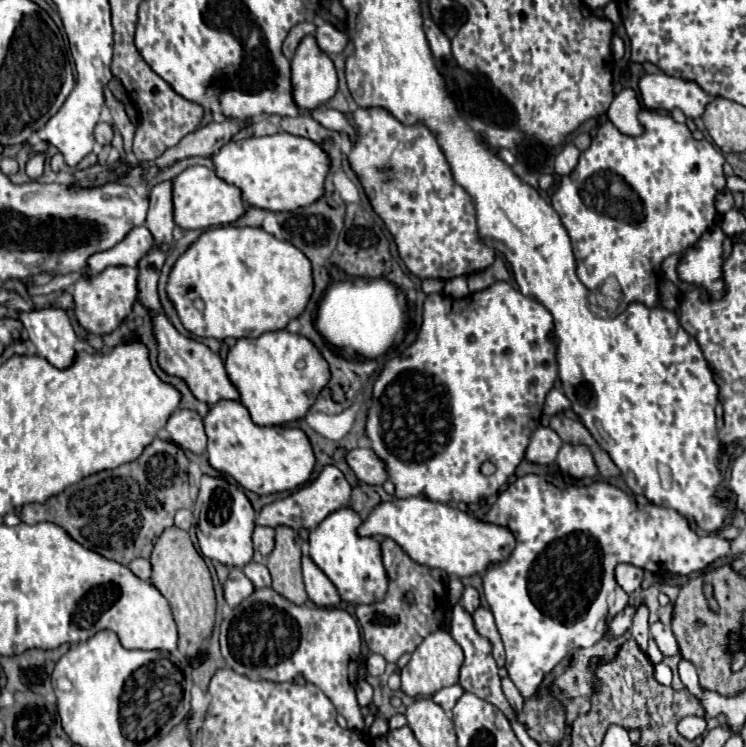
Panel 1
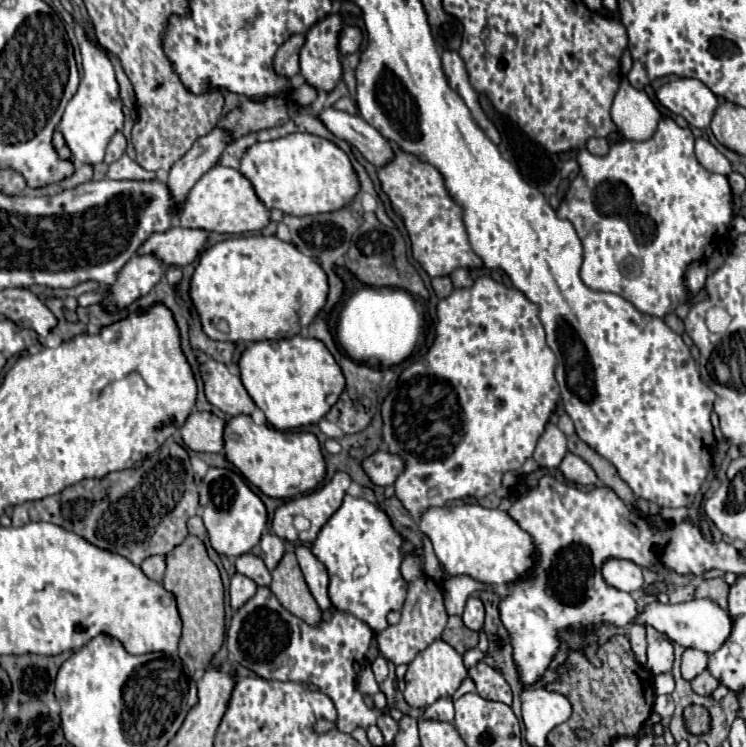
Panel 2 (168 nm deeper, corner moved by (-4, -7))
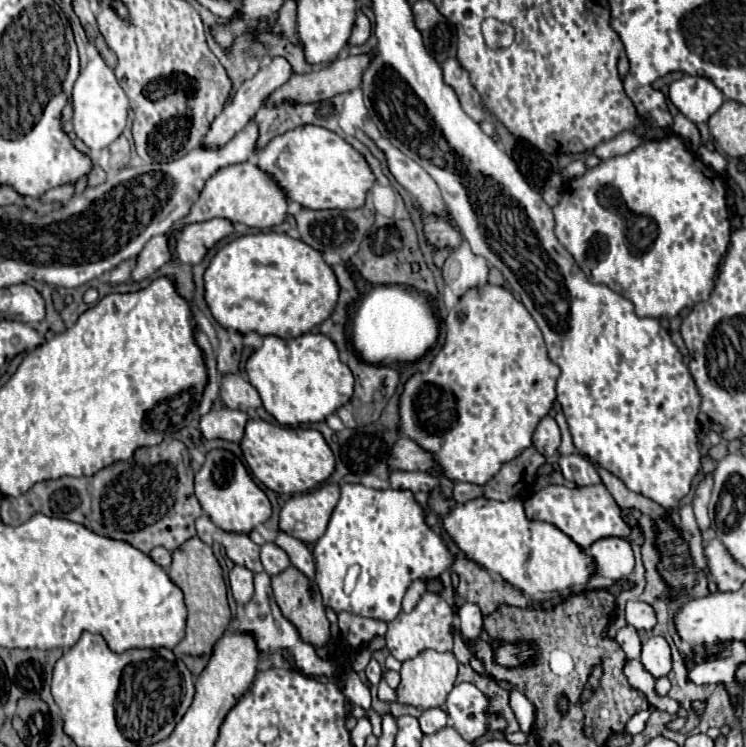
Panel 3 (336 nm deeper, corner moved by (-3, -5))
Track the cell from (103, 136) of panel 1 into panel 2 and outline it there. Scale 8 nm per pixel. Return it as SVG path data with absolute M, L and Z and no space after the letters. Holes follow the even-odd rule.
M118 131L118 133L110 139L110 143L108 143L108 147L106 147L106 157L104 157L104 161L106 161L106 163L114 163L114 161L124 153L124 149L126 149L126 139L124 139L124 135Z

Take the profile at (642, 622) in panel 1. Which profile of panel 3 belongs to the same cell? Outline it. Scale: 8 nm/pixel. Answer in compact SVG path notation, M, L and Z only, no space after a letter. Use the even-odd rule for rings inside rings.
M631 625L623 627L617 631L615 641L621 645L621 649L625 651L627 659L637 659L641 653L641 639L637 635L637 629L631 629Z

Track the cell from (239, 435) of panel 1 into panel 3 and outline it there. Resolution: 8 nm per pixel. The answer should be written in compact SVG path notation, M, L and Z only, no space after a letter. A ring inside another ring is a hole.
M249 419L245 427L245 439L241 441L245 461L251 473L271 491L283 495L305 493L325 479L331 477L335 469L335 457L323 435L315 429L283 427L261 419Z

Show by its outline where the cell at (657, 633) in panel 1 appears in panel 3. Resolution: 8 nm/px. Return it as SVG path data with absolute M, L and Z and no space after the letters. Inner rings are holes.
M649 637L641 649L641 665L653 675L663 677L671 671L671 651L663 637Z

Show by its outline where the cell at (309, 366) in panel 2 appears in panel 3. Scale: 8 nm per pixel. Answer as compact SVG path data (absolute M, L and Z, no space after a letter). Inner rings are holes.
M305 333L295 339L281 339L275 335L267 335L263 347L257 349L247 361L249 383L259 391L263 399L263 407L269 415L273 415L281 425L301 425L301 423L317 423L325 421L327 415L335 413L341 405L345 405L353 395L353 373L339 359L339 351L335 343L323 333Z

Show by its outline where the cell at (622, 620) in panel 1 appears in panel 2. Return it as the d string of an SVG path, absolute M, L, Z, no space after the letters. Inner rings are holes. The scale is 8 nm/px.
M692 599L688 603L678 603L678 605L664 605L660 601L654 601L646 605L634 623L642 625L654 625L660 633L664 633L668 639L674 643L680 643L682 647L692 647L700 649L704 653L714 653L720 649L720 645L726 641L730 635L730 615L728 611L720 609L716 603L710 599Z

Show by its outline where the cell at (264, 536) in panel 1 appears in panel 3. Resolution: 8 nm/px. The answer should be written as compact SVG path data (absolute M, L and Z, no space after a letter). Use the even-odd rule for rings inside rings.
M265 543L261 547L261 563L269 575L279 575L281 571L285 571L291 565L287 553L283 549L279 549L275 543Z

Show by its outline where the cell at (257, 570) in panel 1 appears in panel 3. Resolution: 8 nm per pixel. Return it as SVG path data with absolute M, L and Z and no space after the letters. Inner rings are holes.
M221 531L223 533L223 547L227 551L227 557L235 563L235 565L243 565L247 569L251 569L253 573L263 571L263 565L259 561L259 545L255 545L249 535L245 533L229 533L229 531Z

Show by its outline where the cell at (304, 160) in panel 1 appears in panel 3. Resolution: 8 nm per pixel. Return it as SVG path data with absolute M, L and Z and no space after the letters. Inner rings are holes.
M303 125L271 139L265 149L257 151L257 165L273 175L289 201L297 201L305 209L363 207L369 189L377 181L369 163L355 147L337 133L315 125Z

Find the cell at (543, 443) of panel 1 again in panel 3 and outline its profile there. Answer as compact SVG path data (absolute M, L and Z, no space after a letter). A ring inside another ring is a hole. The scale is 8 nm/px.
M543 417L533 433L533 445L543 453L547 459L553 459L557 455L557 447L561 443L561 431L553 417Z

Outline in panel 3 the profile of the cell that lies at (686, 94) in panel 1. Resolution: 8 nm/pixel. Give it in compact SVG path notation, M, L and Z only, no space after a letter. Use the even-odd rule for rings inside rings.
M691 75L671 83L669 99L693 123L705 123L723 105L723 93L713 81Z

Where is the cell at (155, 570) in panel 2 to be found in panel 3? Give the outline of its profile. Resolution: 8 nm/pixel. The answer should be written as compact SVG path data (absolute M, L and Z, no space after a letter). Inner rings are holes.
M155 547L149 555L151 555L153 561L159 563L163 569L169 569L169 565L171 565L171 551L167 551L165 547Z

